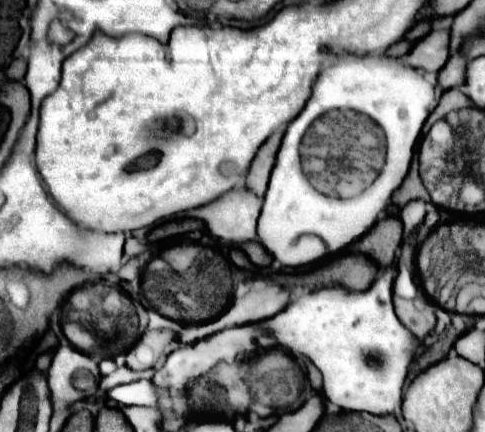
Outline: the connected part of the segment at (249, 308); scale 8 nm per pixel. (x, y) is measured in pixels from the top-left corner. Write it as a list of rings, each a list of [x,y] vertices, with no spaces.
[[[260,277],[254,281],[252,289],[244,297],[236,299],[232,307],[226,313],[222,313],[218,319],[198,325],[194,329],[182,327],[180,341],[188,341],[194,337],[208,337],[226,327],[266,321],[268,317],[274,317],[276,313],[280,313],[288,305],[288,301],[290,301],[290,289]]]

